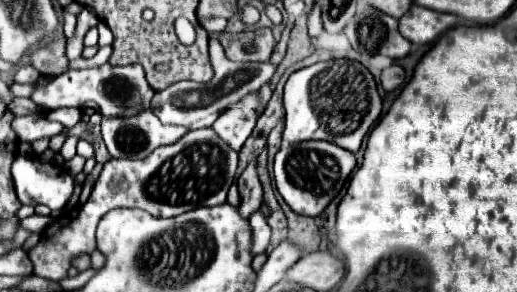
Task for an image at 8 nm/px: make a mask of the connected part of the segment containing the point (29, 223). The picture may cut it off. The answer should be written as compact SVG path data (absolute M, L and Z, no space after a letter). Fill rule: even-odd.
M34 214L34 216L30 216L30 218L24 218L24 220L20 220L20 226L24 228L24 230L28 230L28 232L44 232L44 228L50 224L50 216L38 216L38 214Z

